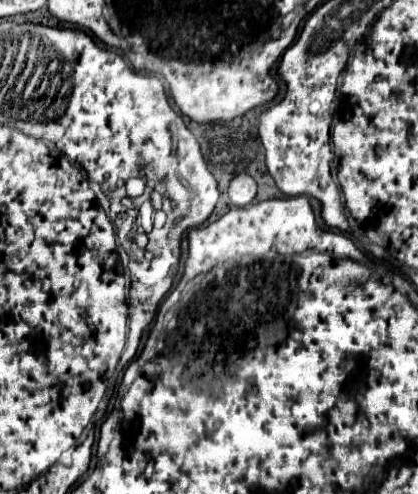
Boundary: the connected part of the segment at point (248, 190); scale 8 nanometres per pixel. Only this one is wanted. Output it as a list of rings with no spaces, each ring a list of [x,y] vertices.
[[[239,173],[231,179],[229,197],[231,197],[233,205],[237,205],[237,207],[249,205],[255,199],[255,193],[257,193],[257,183],[247,173]]]

